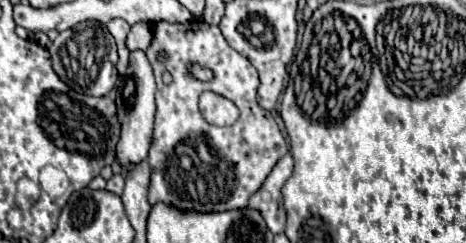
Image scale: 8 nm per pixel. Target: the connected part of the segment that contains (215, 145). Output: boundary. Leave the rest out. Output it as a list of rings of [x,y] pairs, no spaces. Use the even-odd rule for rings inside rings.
[[[156,21],[152,23],[152,43],[146,49],[146,57],[154,69],[156,77],[156,123],[154,123],[154,135],[152,135],[152,147],[148,155],[150,163],[150,189],[148,189],[148,203],[166,203],[174,209],[180,211],[198,211],[198,213],[220,213],[220,211],[232,211],[232,209],[244,209],[250,195],[260,189],[272,167],[284,153],[286,141],[268,109],[264,109],[258,103],[258,87],[260,87],[260,77],[256,67],[240,55],[236,49],[228,45],[224,35],[220,33],[218,27],[208,25],[208,23],[194,23],[180,25],[180,23],[166,23],[166,21]],[[164,51],[166,61],[160,63],[156,61],[156,53]],[[198,63],[200,67],[212,69],[214,71],[214,81],[202,83],[190,73],[190,67]],[[164,73],[172,75],[172,83],[164,83],[162,75]],[[204,91],[212,91],[220,97],[228,97],[238,109],[240,109],[240,119],[230,125],[230,127],[216,127],[210,125],[200,109],[198,109],[198,99]]]

